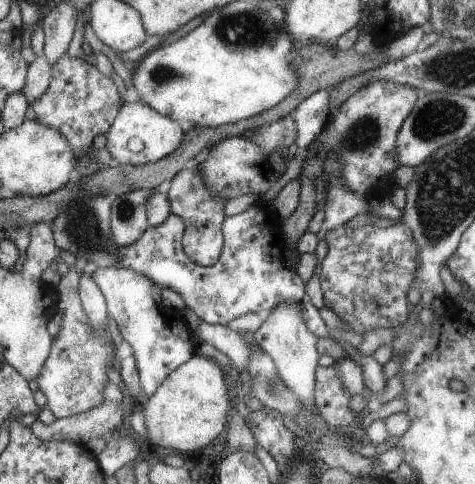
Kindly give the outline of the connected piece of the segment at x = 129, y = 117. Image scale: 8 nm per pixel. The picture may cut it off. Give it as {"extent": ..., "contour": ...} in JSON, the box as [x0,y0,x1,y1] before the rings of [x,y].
{"extent":[105,101,184,165],"contour":[[[125,101],[119,117],[105,136],[107,140],[105,149],[120,165],[144,165],[156,163],[175,152],[183,143],[184,132],[178,121],[162,116],[148,104]]]}

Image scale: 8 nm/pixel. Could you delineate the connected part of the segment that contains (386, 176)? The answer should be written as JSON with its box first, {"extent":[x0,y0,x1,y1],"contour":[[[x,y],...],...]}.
{"extent":[302,80,417,200],"contour":[[[384,80],[362,86],[332,112],[329,124],[316,138],[318,146],[307,147],[302,154],[316,154],[318,158],[322,158],[324,166],[328,154],[334,152],[342,160],[340,182],[344,184],[344,188],[364,194],[368,200],[386,200],[396,188],[392,174],[401,166],[396,158],[399,155],[399,132],[404,120],[411,115],[417,98],[414,88],[390,84]]]}

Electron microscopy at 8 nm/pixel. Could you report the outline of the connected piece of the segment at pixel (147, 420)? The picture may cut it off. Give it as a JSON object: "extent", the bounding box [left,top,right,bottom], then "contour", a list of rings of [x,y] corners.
{"extent":[141,354,230,454],"contour":[[[195,354],[186,363],[176,368],[169,376],[166,376],[154,394],[150,396],[146,406],[141,407],[144,424],[146,426],[146,437],[150,440],[154,450],[161,452],[165,449],[172,453],[179,451],[181,454],[207,447],[222,430],[226,424],[226,418],[230,418],[230,400],[228,400],[228,388],[222,368],[212,358],[198,356]]]}

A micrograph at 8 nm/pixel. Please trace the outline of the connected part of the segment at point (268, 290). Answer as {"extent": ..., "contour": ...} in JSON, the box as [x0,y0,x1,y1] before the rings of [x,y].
{"extent":[54,196,306,325],"contour":[[[92,196],[72,202],[54,222],[54,242],[58,249],[84,257],[98,267],[130,268],[144,274],[153,284],[171,288],[184,299],[203,322],[228,325],[248,312],[266,313],[280,304],[296,304],[306,297],[305,284],[299,274],[287,266],[286,242],[282,223],[270,207],[250,206],[248,210],[228,216],[223,223],[227,243],[219,263],[200,267],[187,258],[183,249],[186,234],[184,220],[173,213],[160,226],[149,226],[144,235],[130,246],[118,246],[110,232],[111,207],[114,197]]]}

